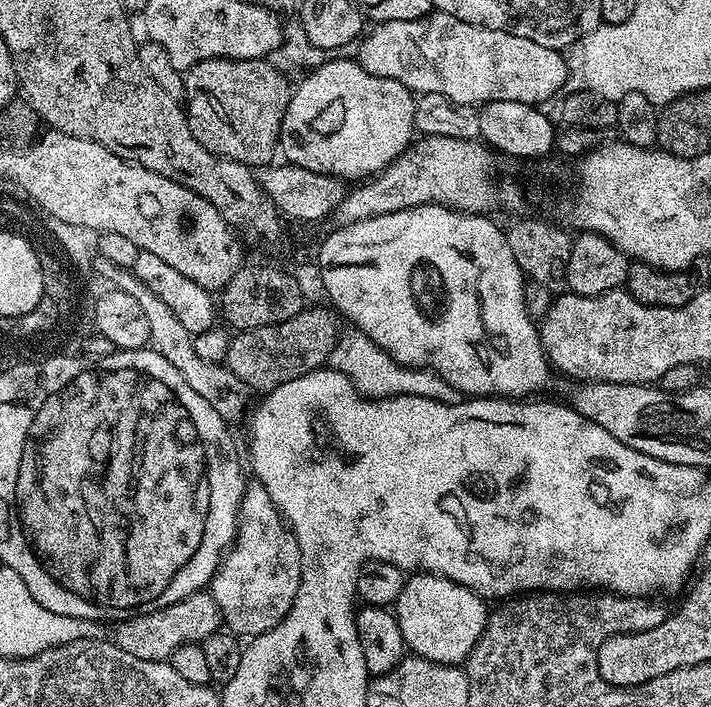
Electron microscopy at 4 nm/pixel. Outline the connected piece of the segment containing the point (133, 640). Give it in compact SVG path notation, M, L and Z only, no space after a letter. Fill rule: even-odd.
M201 590L170 606L162 606L150 614L121 620L115 625L115 628L114 642L122 650L126 650L126 654L134 654L134 658L143 660L168 662L171 661L174 650L178 650L178 646L199 644L210 634L221 631L222 617L211 591Z

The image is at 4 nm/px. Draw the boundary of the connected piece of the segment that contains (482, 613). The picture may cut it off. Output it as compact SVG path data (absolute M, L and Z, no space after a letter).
M421 572L409 575L405 579L402 594L398 594L394 611L400 627L400 636L409 653L426 658L430 662L460 666L467 661L478 638L482 638L482 630L488 621L490 608L483 596L470 591L466 586L453 580L447 580L445 576L434 576L430 572Z

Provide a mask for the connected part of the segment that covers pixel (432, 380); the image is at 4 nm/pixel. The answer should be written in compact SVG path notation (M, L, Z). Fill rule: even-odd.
M355 330L341 331L336 338L334 350L328 358L328 364L334 370L346 374L350 382L359 390L361 396L379 398L382 396L417 396L434 398L434 402L458 404L462 394L446 378L442 378L431 368L408 368L400 364L386 350L379 348L365 332Z

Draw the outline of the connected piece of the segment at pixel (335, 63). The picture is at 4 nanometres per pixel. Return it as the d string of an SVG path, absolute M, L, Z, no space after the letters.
M336 58L317 64L300 85L292 88L292 97L282 118L279 151L282 156L284 152L283 159L294 166L327 176L339 176L345 182L360 182L383 172L413 143L417 97L409 88L402 86L402 82L394 82L394 78L370 74L355 59L332 59Z

